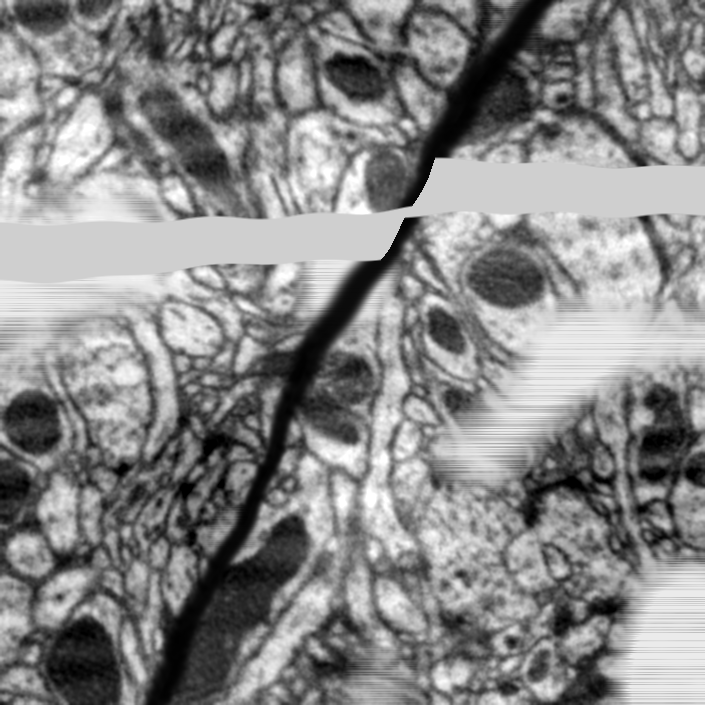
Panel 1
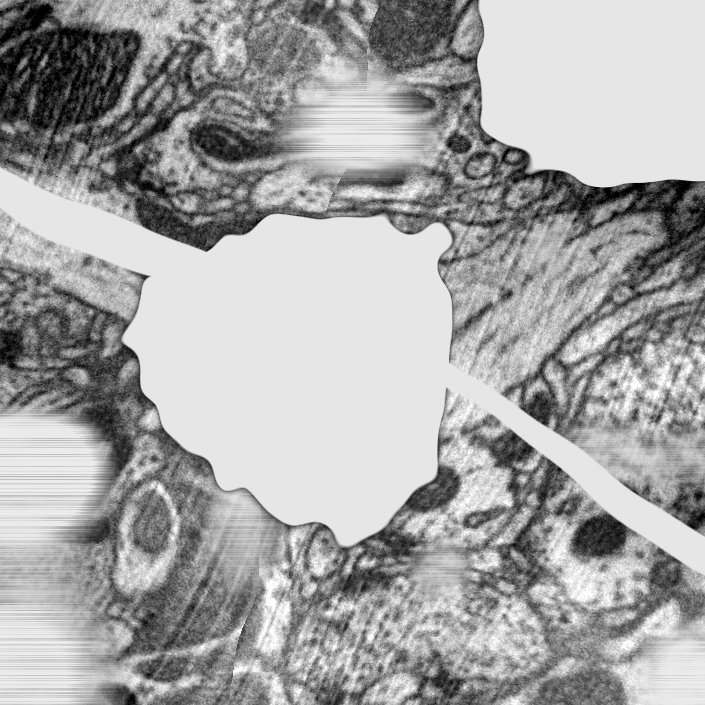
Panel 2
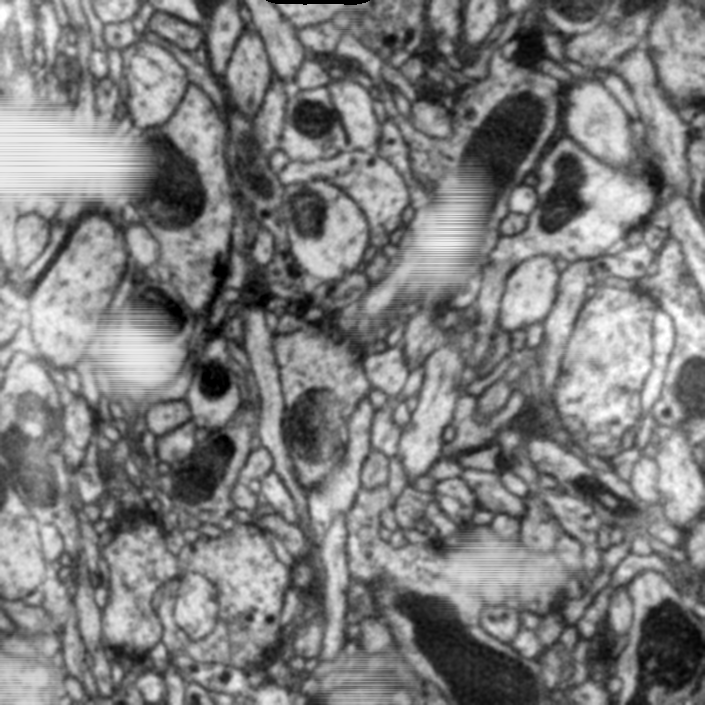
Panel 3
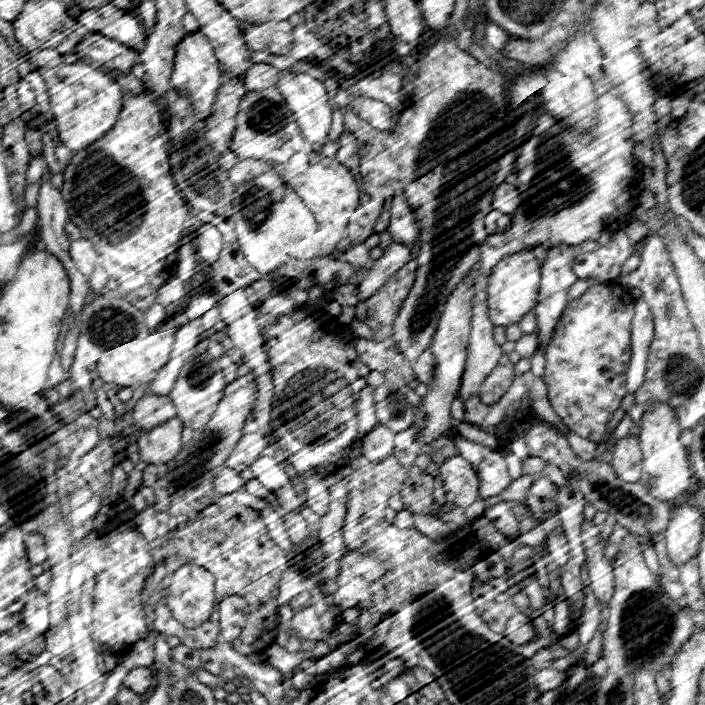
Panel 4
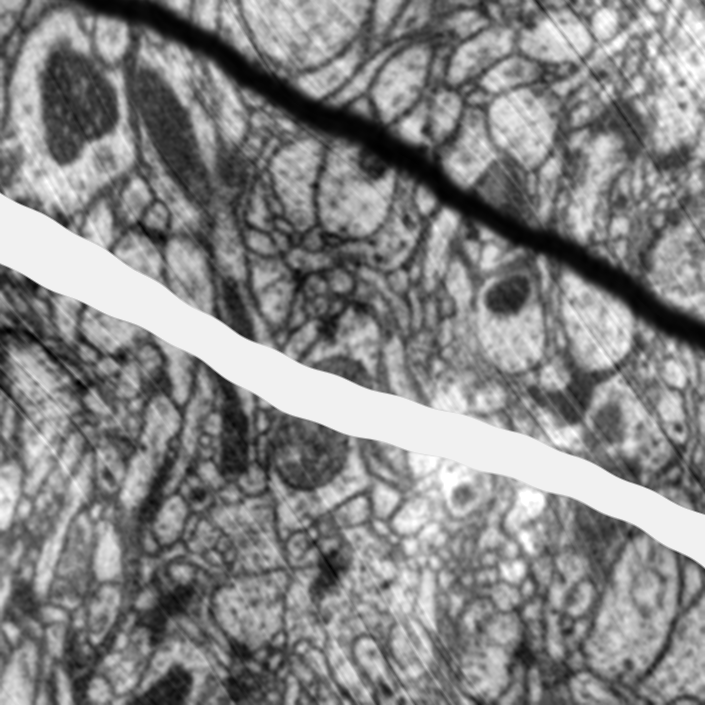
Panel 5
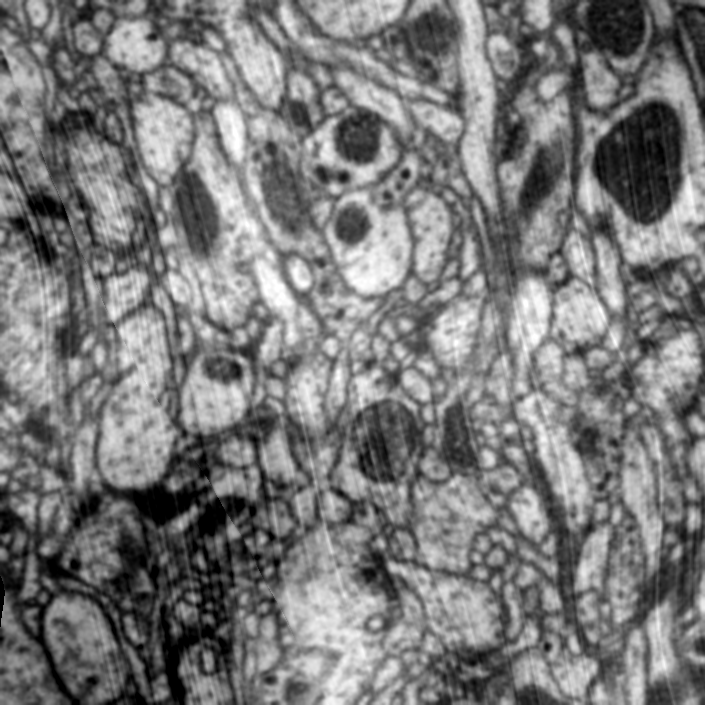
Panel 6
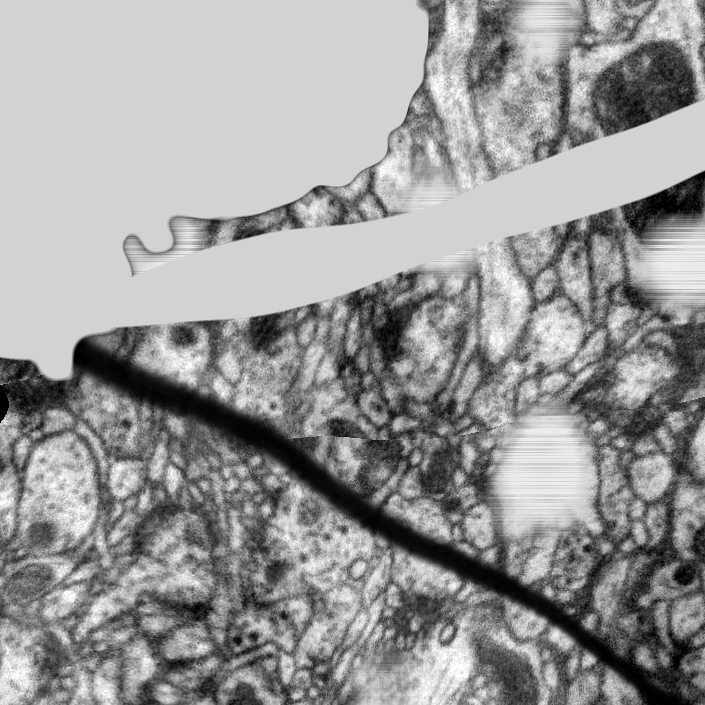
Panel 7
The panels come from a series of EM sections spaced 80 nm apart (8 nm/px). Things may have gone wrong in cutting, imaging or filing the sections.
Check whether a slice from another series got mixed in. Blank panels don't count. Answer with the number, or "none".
2

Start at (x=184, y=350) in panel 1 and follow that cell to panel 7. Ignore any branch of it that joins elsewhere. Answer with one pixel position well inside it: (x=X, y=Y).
(x=555, y=337)

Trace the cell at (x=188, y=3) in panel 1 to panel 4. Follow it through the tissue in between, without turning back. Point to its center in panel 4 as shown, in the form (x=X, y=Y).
(x=437, y=6)

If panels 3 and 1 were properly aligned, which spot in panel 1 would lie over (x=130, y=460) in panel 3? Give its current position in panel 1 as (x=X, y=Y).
(x=555, y=435)

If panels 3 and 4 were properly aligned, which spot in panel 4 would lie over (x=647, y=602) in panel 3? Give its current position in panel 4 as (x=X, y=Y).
(x=626, y=583)

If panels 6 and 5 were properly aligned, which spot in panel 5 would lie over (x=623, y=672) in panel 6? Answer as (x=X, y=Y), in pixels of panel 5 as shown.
(x=63, y=673)

